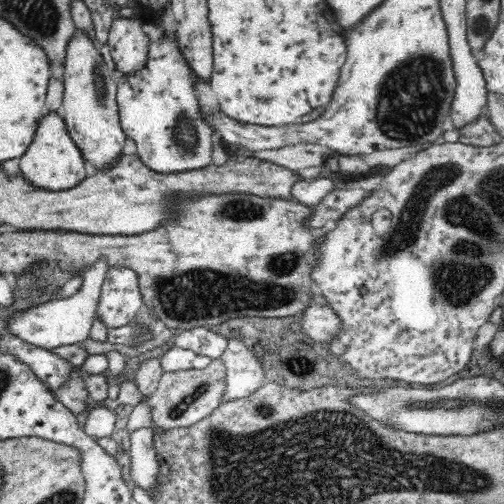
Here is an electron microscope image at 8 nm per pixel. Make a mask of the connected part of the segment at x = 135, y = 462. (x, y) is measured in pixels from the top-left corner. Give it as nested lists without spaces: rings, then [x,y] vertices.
[[[135,428],[129,433],[130,437],[130,480],[136,488],[152,490],[158,483],[160,475],[160,461],[158,461],[158,449],[156,439],[151,428]]]

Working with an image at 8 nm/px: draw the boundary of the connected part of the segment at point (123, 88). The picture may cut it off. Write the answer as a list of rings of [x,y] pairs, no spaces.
[[[162,31],[157,39],[149,38],[147,51],[148,58],[141,69],[130,74],[119,74],[117,77],[119,123],[125,138],[134,140],[142,161],[152,170],[161,173],[199,169],[210,164],[213,154],[213,130],[202,115],[202,106],[197,93],[197,86],[208,82],[198,77],[190,66],[175,32],[169,34]]]

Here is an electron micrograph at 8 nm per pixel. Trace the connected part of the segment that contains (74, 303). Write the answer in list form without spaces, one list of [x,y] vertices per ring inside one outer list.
[[[98,258],[88,270],[84,271],[84,282],[80,290],[70,298],[56,300],[38,309],[21,313],[10,322],[10,334],[46,350],[56,350],[60,346],[72,346],[84,342],[90,334],[101,298],[101,288],[109,270],[107,258]]]

